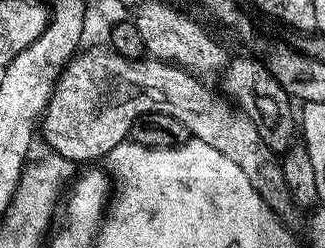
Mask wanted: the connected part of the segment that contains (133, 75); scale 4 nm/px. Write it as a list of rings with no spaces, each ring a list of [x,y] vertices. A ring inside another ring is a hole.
[[[107,47],[81,51],[55,80],[52,97],[42,117],[44,140],[65,162],[71,162],[76,156],[84,156],[89,162],[100,162],[114,146],[129,139],[132,123],[138,118],[151,112],[166,114],[178,118],[178,122],[186,126],[189,137],[206,146],[214,146],[224,159],[234,162],[240,175],[254,186],[264,207],[281,218],[287,217],[294,205],[282,174],[281,157],[262,142],[257,121],[240,111],[227,95],[211,92],[204,84],[207,83],[201,77],[176,64],[167,64],[165,60],[131,60]]]

